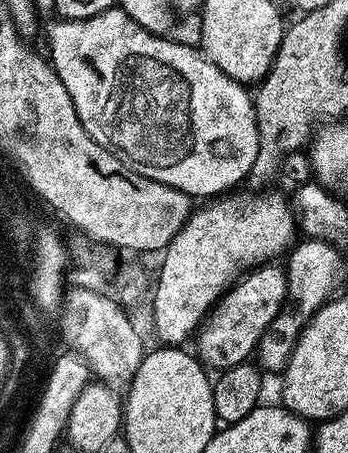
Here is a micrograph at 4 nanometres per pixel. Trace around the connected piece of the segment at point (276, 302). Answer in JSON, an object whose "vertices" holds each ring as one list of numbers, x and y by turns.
{"vertices":[[265,263,245,272,216,302,195,334,195,356,212,371,245,364,251,358,248,356,257,352,268,328,285,308,287,297,288,275,283,264]]}

